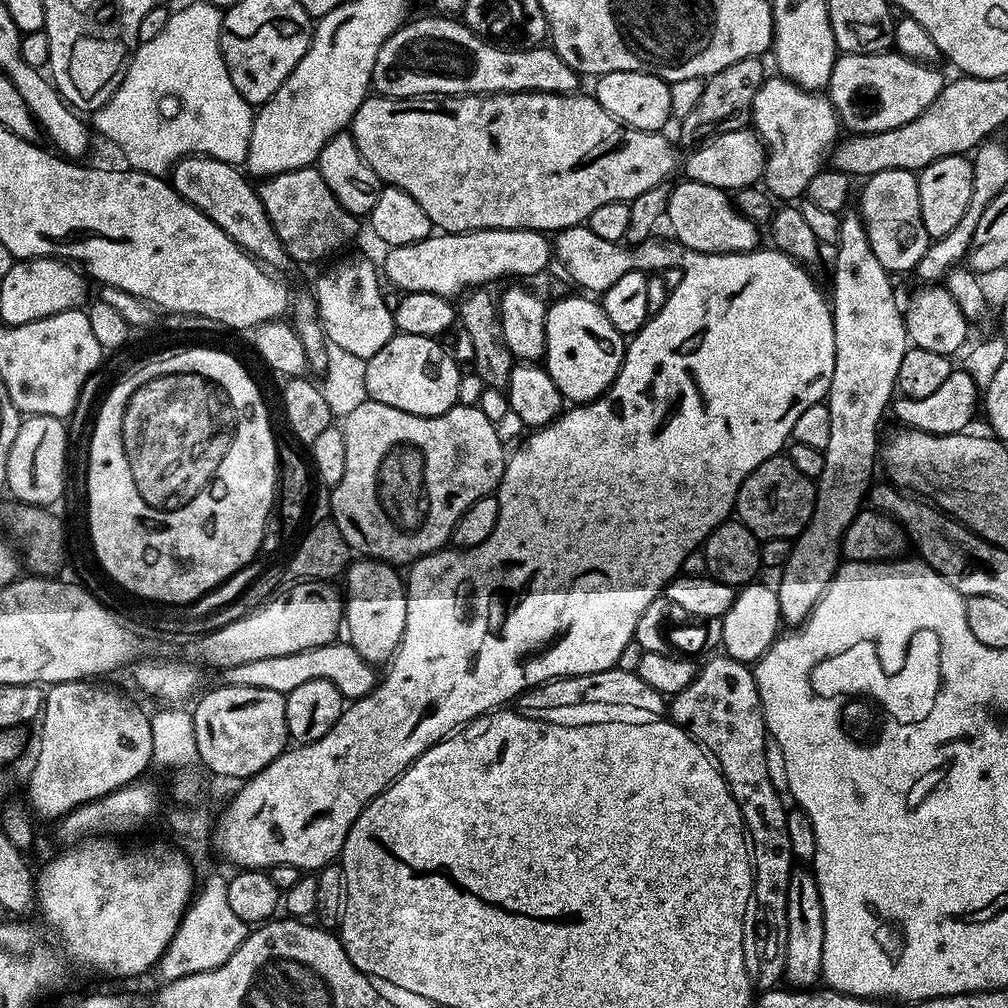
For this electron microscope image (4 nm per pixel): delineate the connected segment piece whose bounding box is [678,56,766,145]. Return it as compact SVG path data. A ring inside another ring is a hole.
M758 56L742 58L738 62L734 62L734 66L726 66L726 70L715 72L713 76L707 77L707 79L704 80L702 98L698 98L698 106L694 106L694 110L690 110L690 114L686 114L686 118L679 121L678 127L680 127L681 138L684 139L686 143L693 143L692 145L695 145L697 142L711 140L713 136L717 136L718 134L726 134L730 130L749 127L752 118L754 94L758 94L761 84L763 84L766 79L764 62L765 61Z

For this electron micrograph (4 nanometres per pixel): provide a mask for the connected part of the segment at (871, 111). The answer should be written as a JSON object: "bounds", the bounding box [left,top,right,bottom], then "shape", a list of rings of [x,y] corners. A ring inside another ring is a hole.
{"bounds":[826,50,945,133],"shape":[[[895,50],[840,54],[834,62],[826,95],[849,133],[894,130],[918,118],[943,90],[945,77],[940,77],[932,68],[935,67],[906,58]]]}

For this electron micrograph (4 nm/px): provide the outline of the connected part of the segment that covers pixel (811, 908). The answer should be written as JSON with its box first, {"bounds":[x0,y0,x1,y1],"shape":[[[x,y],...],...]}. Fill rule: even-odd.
{"bounds":[784,867,824,990],"shape":[[[793,867],[786,902],[786,966],[784,971],[787,983],[800,990],[815,985],[812,983],[821,979],[822,938],[824,937],[824,911],[820,891],[816,885],[816,873],[807,867],[804,868]]]}

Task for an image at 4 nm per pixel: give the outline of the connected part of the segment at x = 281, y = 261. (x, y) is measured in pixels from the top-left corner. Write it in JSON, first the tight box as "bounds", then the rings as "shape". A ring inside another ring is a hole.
{"bounds":[170,156,289,270],"shape":[[[184,156],[172,167],[170,183],[183,200],[202,210],[202,214],[206,214],[214,226],[221,228],[249,256],[256,257],[272,270],[289,267],[288,255],[278,234],[274,234],[274,226],[270,226],[270,218],[266,218],[259,191],[251,184],[253,181],[240,171],[237,165],[227,164],[212,156]]]}

